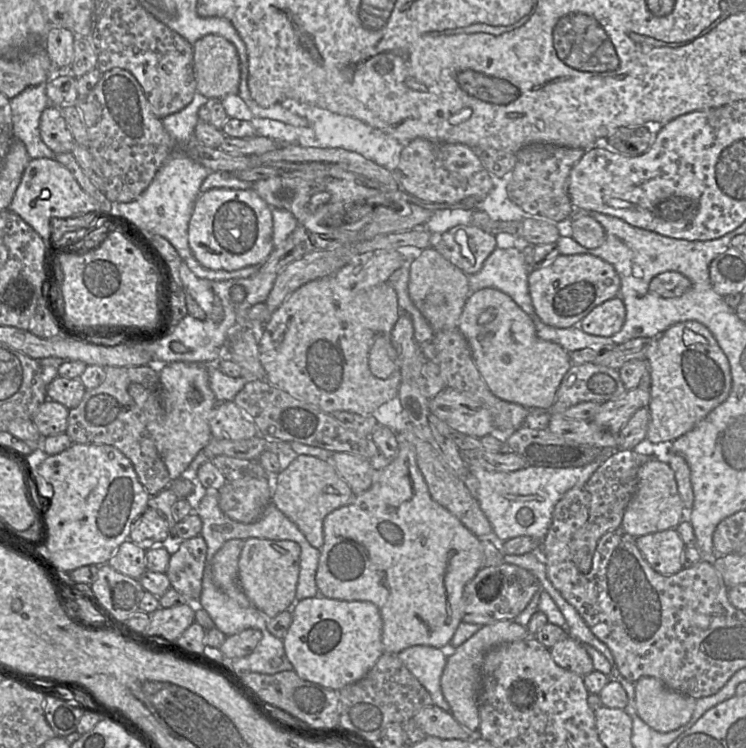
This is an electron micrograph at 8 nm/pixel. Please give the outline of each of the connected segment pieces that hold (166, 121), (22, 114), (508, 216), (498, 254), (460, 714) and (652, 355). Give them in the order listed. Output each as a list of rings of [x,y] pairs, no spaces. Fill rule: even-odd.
[[[196,92],[192,101],[184,109],[162,119],[165,130],[179,147],[184,147],[190,142],[197,141],[194,138],[194,129],[199,122],[198,111],[204,104],[207,104],[207,107],[211,109],[216,101],[220,100],[210,99]]]
[[[45,85],[30,86],[10,99],[14,138],[23,142],[30,159],[55,157],[43,142],[39,129],[41,114],[51,104]]]
[[[490,173],[493,187],[484,200],[478,203],[478,210],[486,212],[492,221],[522,221],[540,219],[524,211],[507,195],[508,177],[497,177]]]
[[[496,247],[485,260],[482,268],[475,274],[468,275],[468,280],[471,292],[483,288],[498,289],[509,295],[532,320],[537,318],[540,321],[529,293],[528,277],[529,274],[524,266],[524,257],[518,248],[511,247],[505,249]]]
[[[502,620],[482,626],[468,640],[456,649],[449,649],[448,658],[441,676],[441,691],[450,705],[450,713],[471,732],[478,732],[480,717],[478,710],[478,693],[480,688],[481,666],[485,654],[493,647],[508,642],[522,640],[531,636],[527,627],[514,620]]]
[[[697,321],[677,323],[654,338],[645,361],[651,384],[646,439],[652,443],[672,442],[692,430],[730,394],[728,359],[710,330]]]

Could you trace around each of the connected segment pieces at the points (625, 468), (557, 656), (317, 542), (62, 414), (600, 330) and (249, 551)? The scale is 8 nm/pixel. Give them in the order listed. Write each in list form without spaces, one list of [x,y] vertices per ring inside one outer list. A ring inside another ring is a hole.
[[[616,450],[592,474],[584,485],[591,495],[589,517],[586,523],[574,532],[569,548],[572,561],[580,572],[586,574],[592,566],[592,559],[599,539],[607,532],[614,531],[621,526],[627,505],[632,499],[638,483],[638,470],[652,455],[642,455],[633,450]]]
[[[568,636],[549,649],[555,663],[580,676],[585,676],[594,670],[593,662],[583,644]]]
[[[298,455],[287,468],[274,475],[272,503],[298,526],[308,542],[317,549],[321,549],[324,544],[325,517],[347,505],[354,496],[331,461],[315,456]]]
[[[47,398],[31,419],[43,438],[57,435],[66,432],[69,410],[63,404]]]
[[[617,296],[594,307],[578,326],[588,334],[611,337],[621,330],[625,316],[625,305]]]
[[[248,538],[238,562],[239,582],[246,596],[266,618],[288,609],[296,598],[300,574],[300,545],[292,540]]]

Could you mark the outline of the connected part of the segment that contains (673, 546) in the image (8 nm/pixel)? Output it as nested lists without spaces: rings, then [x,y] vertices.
[[[676,529],[637,537],[636,545],[648,564],[662,575],[673,575],[684,568],[682,554],[686,545]]]

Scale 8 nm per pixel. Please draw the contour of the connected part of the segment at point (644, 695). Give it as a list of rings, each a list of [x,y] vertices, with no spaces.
[[[642,677],[634,687],[637,714],[652,729],[670,732],[691,719],[697,699],[669,689],[654,677]]]

